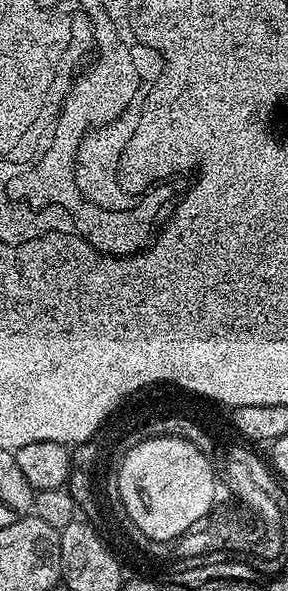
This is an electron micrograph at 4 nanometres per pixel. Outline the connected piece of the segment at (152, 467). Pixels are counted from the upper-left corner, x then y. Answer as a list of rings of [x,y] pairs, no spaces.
[[[153,437],[125,453],[119,464],[117,487],[129,519],[133,519],[149,539],[174,541],[213,509],[217,480],[212,471],[207,470],[207,460],[193,443],[180,437]]]

